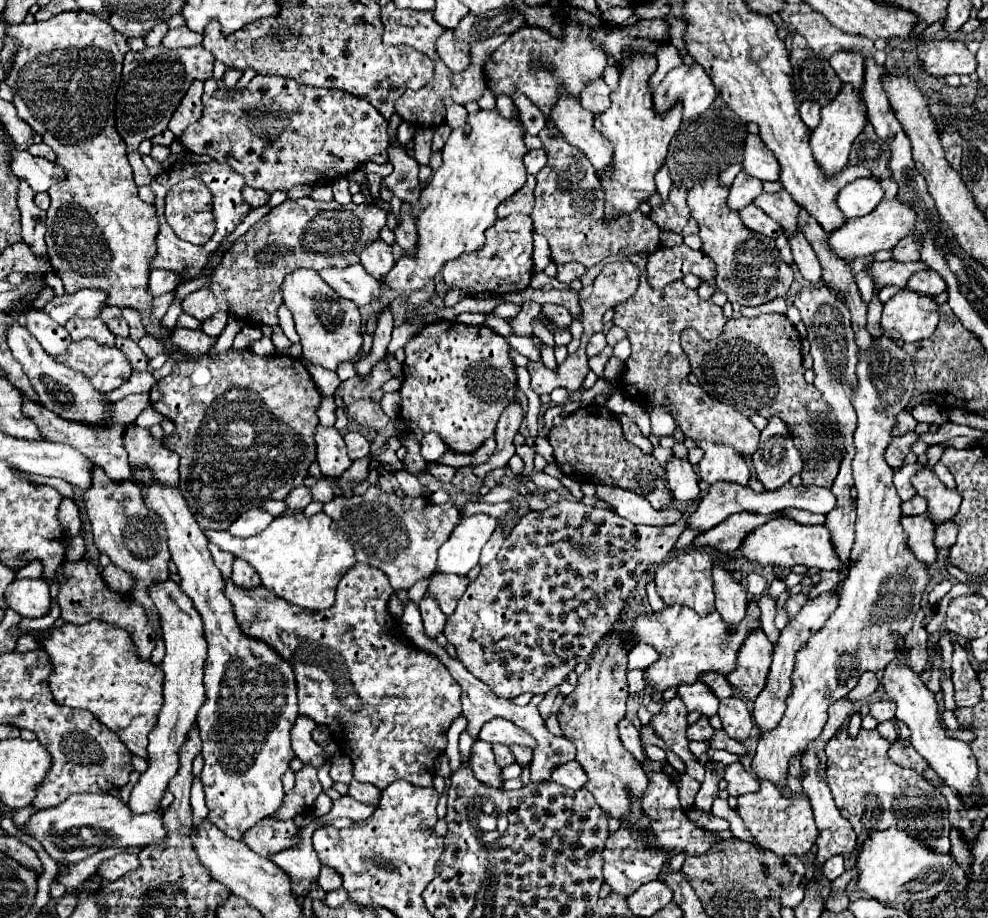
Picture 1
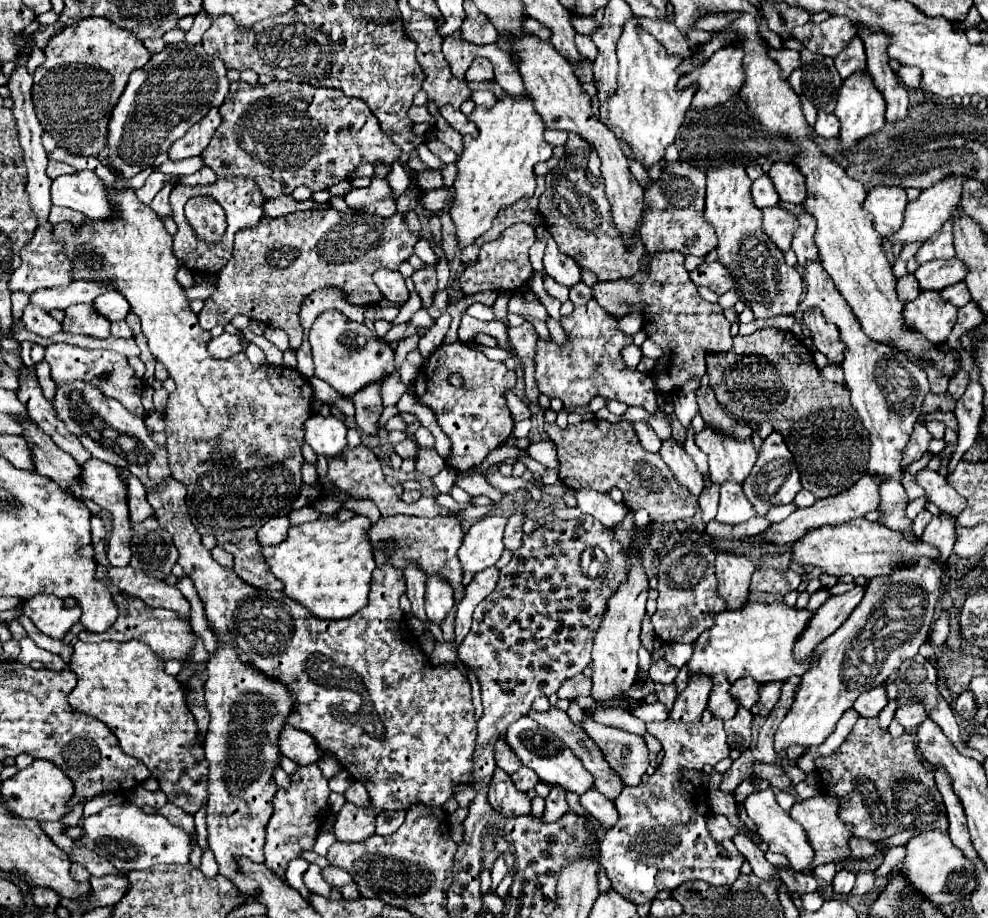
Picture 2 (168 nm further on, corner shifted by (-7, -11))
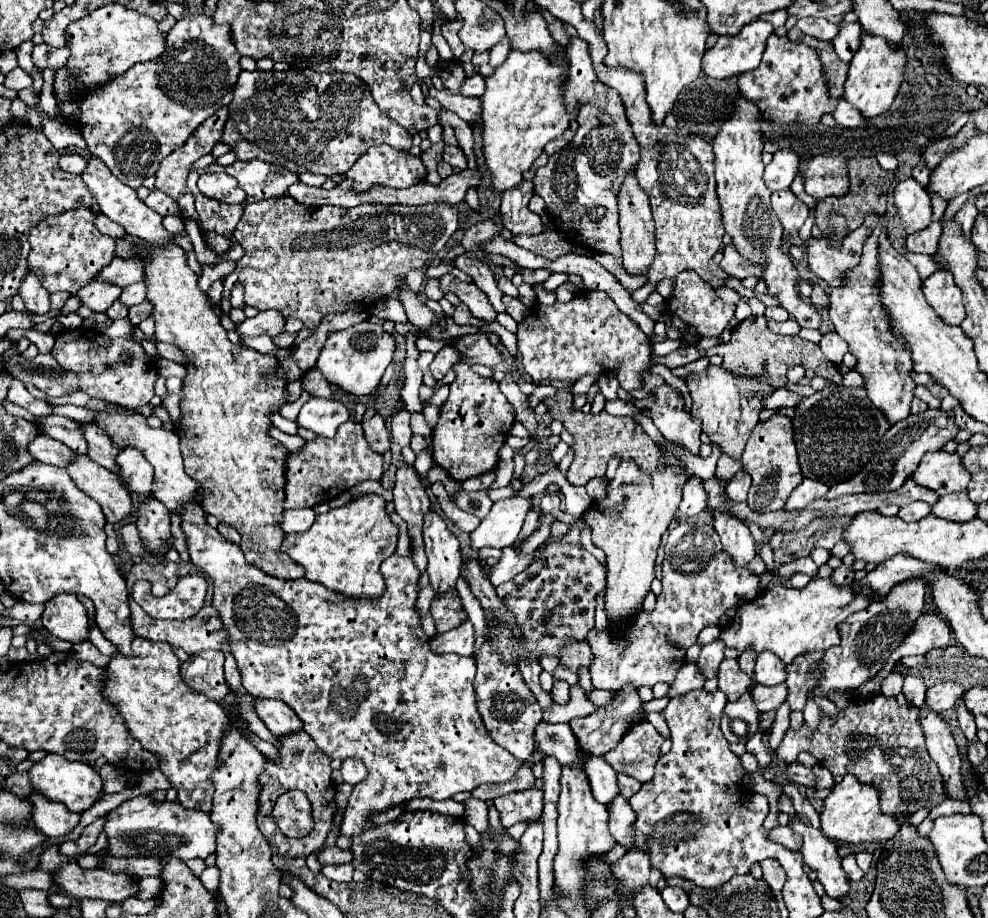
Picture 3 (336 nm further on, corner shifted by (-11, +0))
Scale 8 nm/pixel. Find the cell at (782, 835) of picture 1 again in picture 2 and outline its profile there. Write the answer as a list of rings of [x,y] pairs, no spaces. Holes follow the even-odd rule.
[[[817,794],[813,798],[795,802],[795,806],[791,808],[789,814],[795,822],[799,822],[803,826],[803,830],[809,836],[809,842],[815,850],[813,866],[819,866],[825,862],[839,862],[839,860],[847,858],[847,852],[851,852],[847,848],[847,840],[851,840],[853,828],[851,828],[851,824],[843,824],[839,820],[839,798],[833,798],[831,794]]]

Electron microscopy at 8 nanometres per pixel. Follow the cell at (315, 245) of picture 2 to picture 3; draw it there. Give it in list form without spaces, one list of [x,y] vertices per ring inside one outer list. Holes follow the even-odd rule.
[[[285,195],[285,197],[277,197],[277,199],[267,199],[267,201],[251,203],[251,205],[245,207],[245,213],[243,213],[243,217],[241,217],[241,221],[239,221],[237,229],[235,229],[235,239],[243,247],[245,255],[237,261],[235,273],[239,275],[239,283],[245,289],[245,303],[247,305],[257,307],[259,311],[275,309],[283,317],[295,317],[295,319],[303,321],[303,327],[315,329],[325,313],[337,313],[337,311],[343,311],[343,309],[359,309],[361,311],[363,305],[371,307],[379,299],[389,297],[395,291],[397,279],[401,275],[405,275],[413,267],[423,267],[427,263],[427,259],[431,259],[437,253],[441,253],[455,231],[457,231],[457,207],[455,205],[447,205],[447,203],[421,205],[421,207],[407,207],[407,205],[359,205],[359,207],[353,207],[353,209],[343,209],[343,207],[331,207],[331,205],[305,207],[305,205],[297,203],[293,197]]]

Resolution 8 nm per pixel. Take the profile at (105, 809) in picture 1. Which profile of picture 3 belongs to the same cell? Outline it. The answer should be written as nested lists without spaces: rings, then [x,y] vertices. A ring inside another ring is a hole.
[[[149,795],[127,799],[105,817],[103,833],[109,837],[109,853],[113,857],[159,857],[175,855],[183,861],[193,857],[205,859],[215,853],[217,827],[207,813],[199,809],[185,809],[177,801],[155,801]]]

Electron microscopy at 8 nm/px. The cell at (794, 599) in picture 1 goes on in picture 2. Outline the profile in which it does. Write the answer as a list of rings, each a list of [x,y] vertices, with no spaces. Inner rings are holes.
[[[827,588],[817,590],[817,592],[811,596],[811,600],[809,600],[807,608],[809,608],[809,610],[817,610],[817,608],[821,608],[821,606],[827,602],[827,598],[829,598],[829,596],[831,596],[831,594],[829,594],[829,590],[827,590]]]

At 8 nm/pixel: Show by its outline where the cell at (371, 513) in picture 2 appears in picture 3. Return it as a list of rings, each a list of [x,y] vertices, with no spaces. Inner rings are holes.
[[[391,513],[391,521],[395,521],[395,525],[399,527],[399,541],[397,541],[397,551],[401,555],[409,555],[409,549],[411,549],[411,541],[409,541],[409,535],[407,535],[407,523],[397,515],[397,513]]]

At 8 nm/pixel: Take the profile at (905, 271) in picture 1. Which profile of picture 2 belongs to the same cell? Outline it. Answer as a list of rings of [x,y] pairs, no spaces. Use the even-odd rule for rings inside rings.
[[[959,258],[949,260],[931,260],[927,264],[921,264],[915,272],[921,290],[943,290],[951,284],[963,282],[969,268]]]

